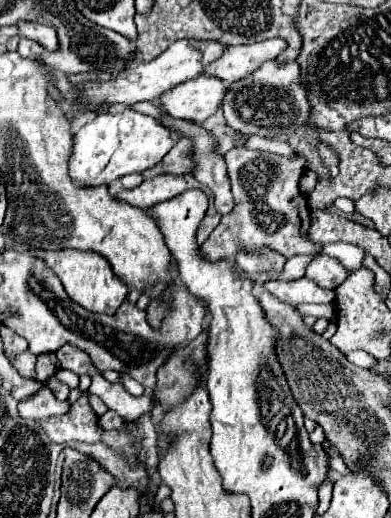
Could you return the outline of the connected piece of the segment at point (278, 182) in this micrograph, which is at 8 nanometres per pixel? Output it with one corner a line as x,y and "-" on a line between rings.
232,148
224,154
224,160
236,206
230,214
222,216
220,224
202,244
200,254
208,262
232,258
240,250
258,248
274,250
284,258
292,258
296,254
316,254
320,250
320,246
308,238
308,202
298,188
298,180
306,173
306,160
302,156
288,160
270,152

